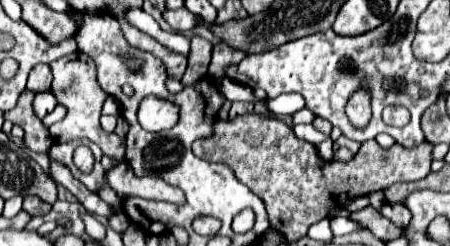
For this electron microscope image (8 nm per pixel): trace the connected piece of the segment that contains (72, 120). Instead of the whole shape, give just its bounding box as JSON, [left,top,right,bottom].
[49,51,126,159]

